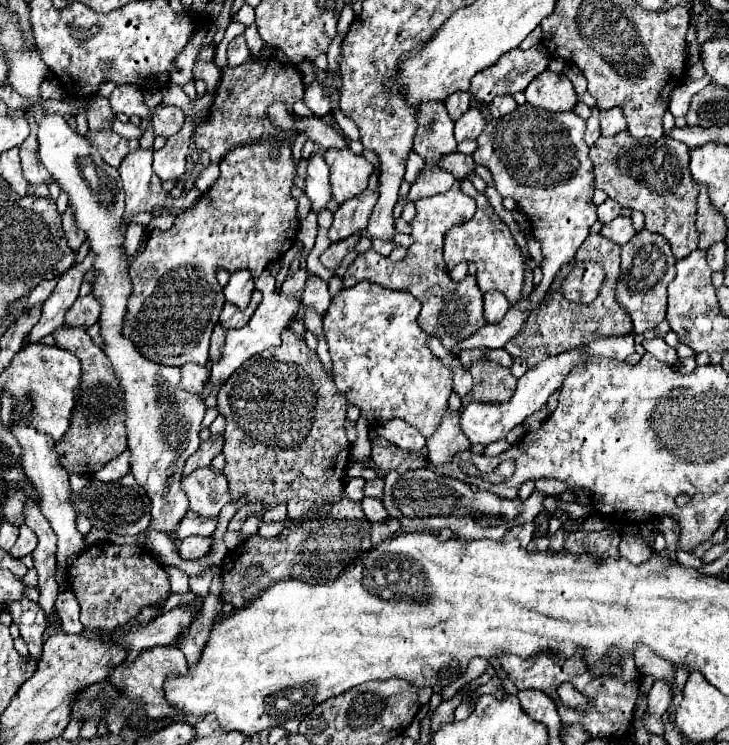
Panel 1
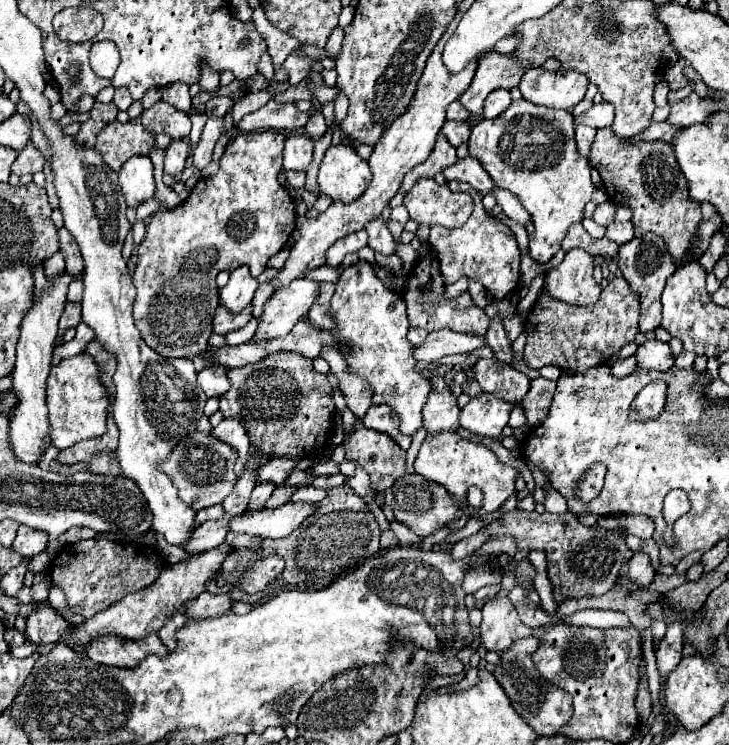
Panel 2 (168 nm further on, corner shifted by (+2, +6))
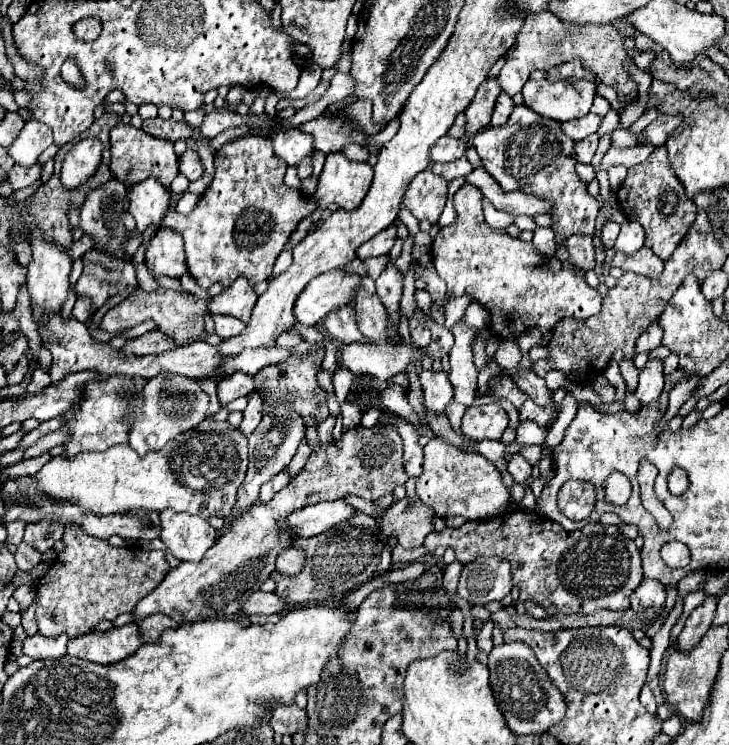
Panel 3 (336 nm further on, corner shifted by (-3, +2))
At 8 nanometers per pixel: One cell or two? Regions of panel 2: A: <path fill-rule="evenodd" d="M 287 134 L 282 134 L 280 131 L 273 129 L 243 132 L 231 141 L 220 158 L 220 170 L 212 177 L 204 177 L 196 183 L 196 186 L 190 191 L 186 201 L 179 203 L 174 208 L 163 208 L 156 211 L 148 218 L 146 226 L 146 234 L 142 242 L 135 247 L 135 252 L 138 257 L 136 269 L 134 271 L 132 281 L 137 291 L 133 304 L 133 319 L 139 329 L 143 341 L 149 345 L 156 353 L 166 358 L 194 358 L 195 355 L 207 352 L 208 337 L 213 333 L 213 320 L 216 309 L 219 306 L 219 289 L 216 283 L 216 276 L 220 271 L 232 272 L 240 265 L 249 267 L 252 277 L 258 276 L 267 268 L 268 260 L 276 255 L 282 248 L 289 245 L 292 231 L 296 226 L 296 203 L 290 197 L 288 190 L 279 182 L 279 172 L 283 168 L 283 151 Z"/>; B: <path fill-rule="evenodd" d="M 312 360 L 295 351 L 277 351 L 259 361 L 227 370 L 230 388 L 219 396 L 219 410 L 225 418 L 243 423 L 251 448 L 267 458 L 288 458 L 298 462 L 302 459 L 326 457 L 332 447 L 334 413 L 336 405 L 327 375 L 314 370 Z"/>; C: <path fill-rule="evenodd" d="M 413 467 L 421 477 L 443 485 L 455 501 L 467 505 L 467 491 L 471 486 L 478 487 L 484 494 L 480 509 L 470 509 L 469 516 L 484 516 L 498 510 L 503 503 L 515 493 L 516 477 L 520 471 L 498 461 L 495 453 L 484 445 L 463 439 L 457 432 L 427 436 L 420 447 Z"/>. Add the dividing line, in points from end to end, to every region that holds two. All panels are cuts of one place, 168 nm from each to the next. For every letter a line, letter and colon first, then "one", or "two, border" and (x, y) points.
A: one
B: one
C: one

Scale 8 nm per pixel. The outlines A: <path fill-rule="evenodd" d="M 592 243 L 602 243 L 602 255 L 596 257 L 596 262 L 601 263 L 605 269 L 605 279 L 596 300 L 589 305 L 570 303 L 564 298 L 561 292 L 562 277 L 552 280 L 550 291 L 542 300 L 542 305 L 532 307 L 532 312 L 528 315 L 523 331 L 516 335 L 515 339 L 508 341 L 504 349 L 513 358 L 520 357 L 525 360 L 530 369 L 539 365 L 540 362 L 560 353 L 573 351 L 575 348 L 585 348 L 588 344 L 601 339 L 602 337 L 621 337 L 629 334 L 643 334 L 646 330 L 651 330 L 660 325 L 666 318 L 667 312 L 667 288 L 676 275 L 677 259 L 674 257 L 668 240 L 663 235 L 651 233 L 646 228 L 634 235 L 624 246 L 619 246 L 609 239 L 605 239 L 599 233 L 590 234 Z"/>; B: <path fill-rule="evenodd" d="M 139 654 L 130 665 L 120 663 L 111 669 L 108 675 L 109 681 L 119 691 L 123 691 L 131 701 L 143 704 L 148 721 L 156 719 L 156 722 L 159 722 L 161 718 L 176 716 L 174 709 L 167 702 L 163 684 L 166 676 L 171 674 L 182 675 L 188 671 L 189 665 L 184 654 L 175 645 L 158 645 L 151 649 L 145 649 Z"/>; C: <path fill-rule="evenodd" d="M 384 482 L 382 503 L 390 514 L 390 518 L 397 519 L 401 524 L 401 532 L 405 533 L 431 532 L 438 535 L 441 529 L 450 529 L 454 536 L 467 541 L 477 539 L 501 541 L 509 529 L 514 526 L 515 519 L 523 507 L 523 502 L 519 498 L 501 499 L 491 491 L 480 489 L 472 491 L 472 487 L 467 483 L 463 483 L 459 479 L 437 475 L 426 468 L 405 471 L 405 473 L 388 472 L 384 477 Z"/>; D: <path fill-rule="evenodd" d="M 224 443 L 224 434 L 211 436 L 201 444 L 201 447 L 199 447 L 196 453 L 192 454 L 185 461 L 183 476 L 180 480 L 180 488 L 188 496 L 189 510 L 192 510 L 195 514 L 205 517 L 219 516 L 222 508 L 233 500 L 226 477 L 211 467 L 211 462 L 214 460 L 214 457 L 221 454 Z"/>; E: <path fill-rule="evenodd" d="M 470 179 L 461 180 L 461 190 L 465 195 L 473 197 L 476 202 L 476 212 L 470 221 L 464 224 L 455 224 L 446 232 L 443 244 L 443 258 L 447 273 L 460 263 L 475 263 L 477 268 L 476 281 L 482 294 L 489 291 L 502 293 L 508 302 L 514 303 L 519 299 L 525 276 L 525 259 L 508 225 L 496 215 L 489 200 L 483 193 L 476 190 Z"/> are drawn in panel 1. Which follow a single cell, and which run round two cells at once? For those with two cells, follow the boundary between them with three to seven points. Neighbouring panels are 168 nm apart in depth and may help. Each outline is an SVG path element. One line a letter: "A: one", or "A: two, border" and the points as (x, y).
A: two, border (621, 246), (620, 271), (615, 295), (618, 303), (631, 319), (633, 333)
B: one
C: one
D: two, border (210, 466), (198, 466), (183, 475)
E: one

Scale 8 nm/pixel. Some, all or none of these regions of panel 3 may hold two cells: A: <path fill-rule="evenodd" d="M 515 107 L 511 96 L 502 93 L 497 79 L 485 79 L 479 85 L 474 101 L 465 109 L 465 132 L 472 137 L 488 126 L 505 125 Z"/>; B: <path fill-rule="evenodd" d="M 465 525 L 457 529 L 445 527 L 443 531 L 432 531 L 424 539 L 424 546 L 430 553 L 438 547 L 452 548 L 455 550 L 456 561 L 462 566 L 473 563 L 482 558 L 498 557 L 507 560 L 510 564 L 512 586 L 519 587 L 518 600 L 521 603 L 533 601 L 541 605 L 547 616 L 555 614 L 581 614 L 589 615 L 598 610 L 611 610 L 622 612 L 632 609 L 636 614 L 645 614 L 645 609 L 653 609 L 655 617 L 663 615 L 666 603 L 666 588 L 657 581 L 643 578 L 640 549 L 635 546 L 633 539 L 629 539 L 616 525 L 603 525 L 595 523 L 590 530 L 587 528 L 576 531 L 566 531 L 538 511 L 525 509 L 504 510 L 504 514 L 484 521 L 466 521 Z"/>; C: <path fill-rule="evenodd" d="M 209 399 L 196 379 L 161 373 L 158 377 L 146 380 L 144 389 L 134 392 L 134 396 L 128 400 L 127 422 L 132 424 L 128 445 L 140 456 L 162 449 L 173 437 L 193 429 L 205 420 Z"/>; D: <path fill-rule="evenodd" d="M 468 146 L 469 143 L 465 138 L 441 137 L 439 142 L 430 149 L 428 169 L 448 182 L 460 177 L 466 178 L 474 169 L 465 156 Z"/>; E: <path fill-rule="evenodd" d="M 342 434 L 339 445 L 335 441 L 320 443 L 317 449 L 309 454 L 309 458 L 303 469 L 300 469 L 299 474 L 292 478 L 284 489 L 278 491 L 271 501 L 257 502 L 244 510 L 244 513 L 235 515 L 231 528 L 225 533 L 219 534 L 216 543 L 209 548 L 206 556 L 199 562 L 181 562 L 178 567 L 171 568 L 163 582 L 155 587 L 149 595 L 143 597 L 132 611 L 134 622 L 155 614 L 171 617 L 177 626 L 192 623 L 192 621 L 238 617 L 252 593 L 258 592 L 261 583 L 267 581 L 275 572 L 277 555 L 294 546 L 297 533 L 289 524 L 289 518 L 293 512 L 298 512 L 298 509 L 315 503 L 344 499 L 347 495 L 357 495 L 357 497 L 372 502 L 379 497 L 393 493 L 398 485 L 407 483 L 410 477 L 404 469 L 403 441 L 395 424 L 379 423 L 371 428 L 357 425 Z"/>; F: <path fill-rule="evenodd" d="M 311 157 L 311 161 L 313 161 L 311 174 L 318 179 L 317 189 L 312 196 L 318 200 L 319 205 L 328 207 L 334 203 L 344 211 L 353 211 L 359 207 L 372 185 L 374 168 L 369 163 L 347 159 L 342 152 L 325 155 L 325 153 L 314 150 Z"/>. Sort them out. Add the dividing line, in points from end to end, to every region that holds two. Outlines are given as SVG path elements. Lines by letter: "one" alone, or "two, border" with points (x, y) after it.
A: two, border (501, 91), (493, 105), (490, 125)
B: two, border (643, 578), (630, 595), (630, 608)
C: one
D: two, border (464, 156), (449, 162), (430, 164)
E: one
F: two, border (327, 155), (322, 167), (318, 179)

